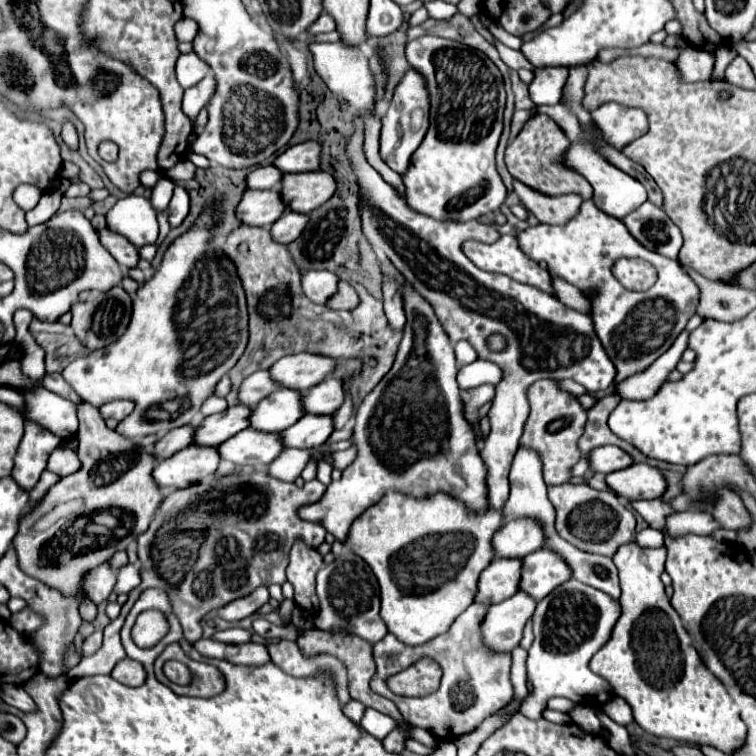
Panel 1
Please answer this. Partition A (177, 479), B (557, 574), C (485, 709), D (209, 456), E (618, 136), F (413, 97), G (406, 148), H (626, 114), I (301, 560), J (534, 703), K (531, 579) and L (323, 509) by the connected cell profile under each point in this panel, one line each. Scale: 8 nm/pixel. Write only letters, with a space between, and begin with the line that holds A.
A D
B K
C
E H
F G
I
J
L

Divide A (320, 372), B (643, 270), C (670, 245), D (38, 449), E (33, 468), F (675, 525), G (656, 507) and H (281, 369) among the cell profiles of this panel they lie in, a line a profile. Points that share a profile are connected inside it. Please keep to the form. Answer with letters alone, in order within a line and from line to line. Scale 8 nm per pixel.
A H
B
C
D E
F
G

